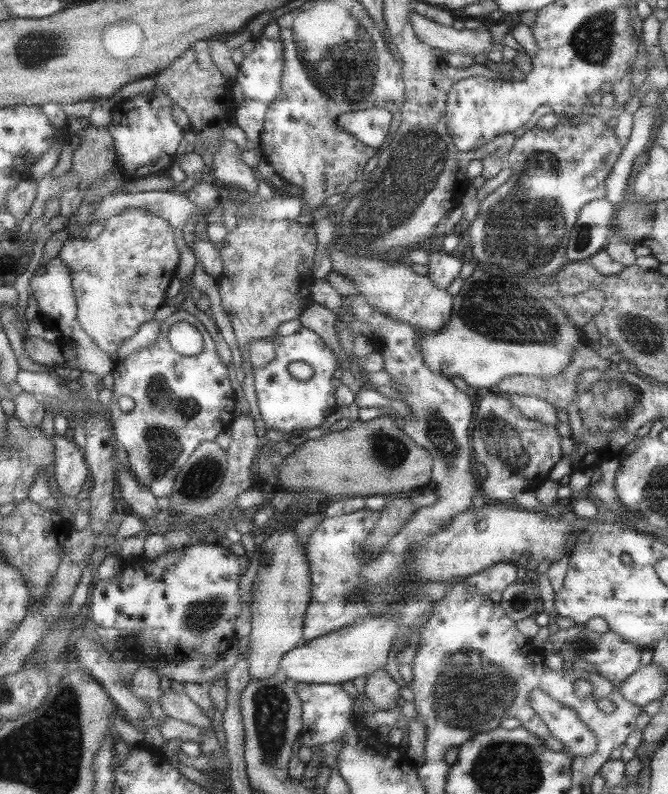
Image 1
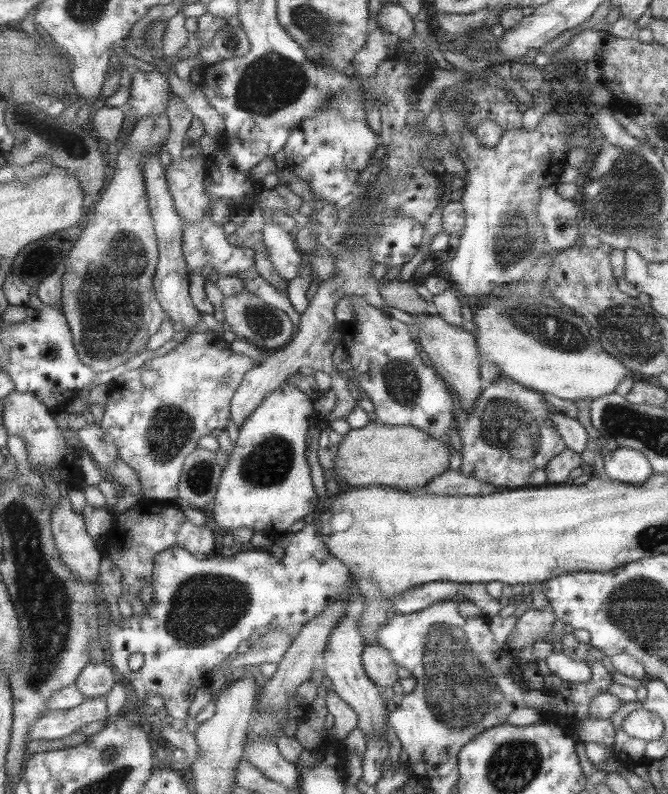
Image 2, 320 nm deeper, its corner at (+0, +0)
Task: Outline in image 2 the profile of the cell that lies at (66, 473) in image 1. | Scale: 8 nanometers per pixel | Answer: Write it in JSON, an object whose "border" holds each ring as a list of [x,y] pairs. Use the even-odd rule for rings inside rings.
{"border":[[[61,497],[58,503],[53,506],[53,509],[52,532],[54,533],[55,545],[59,548],[59,555],[62,556],[63,562],[81,582],[98,582],[104,554],[99,552],[95,539],[89,536],[84,515],[77,514],[73,510],[68,497]]]}

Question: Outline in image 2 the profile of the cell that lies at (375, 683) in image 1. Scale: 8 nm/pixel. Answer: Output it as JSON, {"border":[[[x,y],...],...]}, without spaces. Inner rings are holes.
{"border":[[[367,645],[363,653],[363,662],[367,674],[384,688],[391,687],[399,679],[399,665],[395,664],[391,651],[383,645]]]}

